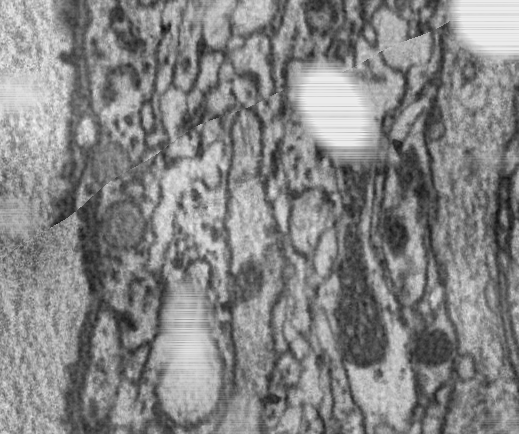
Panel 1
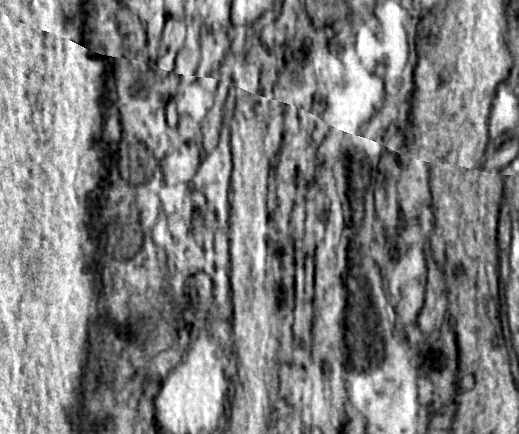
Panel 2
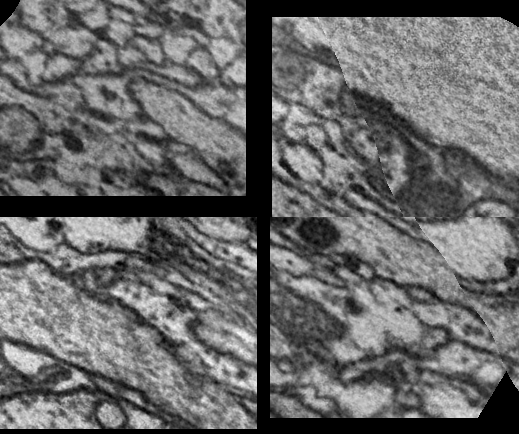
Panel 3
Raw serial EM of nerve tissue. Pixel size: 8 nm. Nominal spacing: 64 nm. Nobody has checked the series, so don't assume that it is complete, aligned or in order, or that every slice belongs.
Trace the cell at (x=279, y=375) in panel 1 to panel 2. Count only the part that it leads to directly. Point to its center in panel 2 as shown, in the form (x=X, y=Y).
(x=293, y=381)

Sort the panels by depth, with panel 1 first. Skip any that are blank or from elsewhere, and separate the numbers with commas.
1, 2, 3

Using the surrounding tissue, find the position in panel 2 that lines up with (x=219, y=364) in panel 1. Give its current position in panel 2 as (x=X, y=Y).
(x=218, y=375)

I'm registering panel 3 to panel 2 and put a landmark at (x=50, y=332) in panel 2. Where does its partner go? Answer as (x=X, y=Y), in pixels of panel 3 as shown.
(x=489, y=122)

